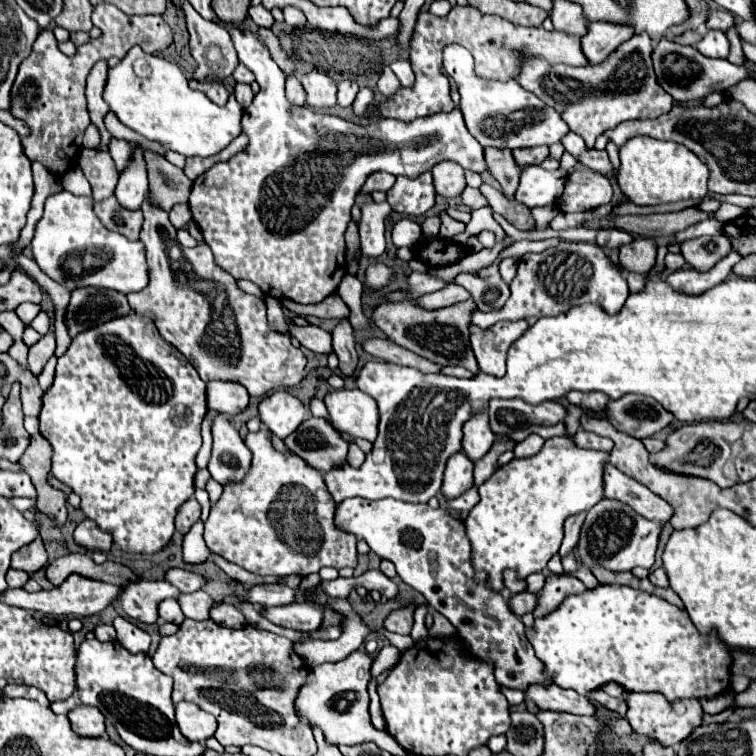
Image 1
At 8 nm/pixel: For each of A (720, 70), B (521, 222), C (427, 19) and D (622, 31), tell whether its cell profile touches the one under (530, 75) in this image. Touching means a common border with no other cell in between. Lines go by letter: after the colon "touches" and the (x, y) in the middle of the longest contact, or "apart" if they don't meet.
A: touches (656, 79)
B: apart
C: touches (547, 61)
D: touches (612, 51)

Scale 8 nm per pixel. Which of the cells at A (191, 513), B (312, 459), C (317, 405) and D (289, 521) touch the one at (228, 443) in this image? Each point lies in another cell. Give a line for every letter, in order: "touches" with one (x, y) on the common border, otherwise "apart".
A: apart
B: apart
C: apart
D: touches (249, 466)

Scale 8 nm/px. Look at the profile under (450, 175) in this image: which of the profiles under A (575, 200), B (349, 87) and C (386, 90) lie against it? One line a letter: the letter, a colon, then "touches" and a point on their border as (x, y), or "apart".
A: apart
B: apart
C: apart

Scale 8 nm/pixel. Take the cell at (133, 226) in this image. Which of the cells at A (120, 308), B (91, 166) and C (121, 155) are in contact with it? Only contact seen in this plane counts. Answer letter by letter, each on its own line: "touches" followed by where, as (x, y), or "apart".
A: apart
B: touches (103, 198)
C: apart

